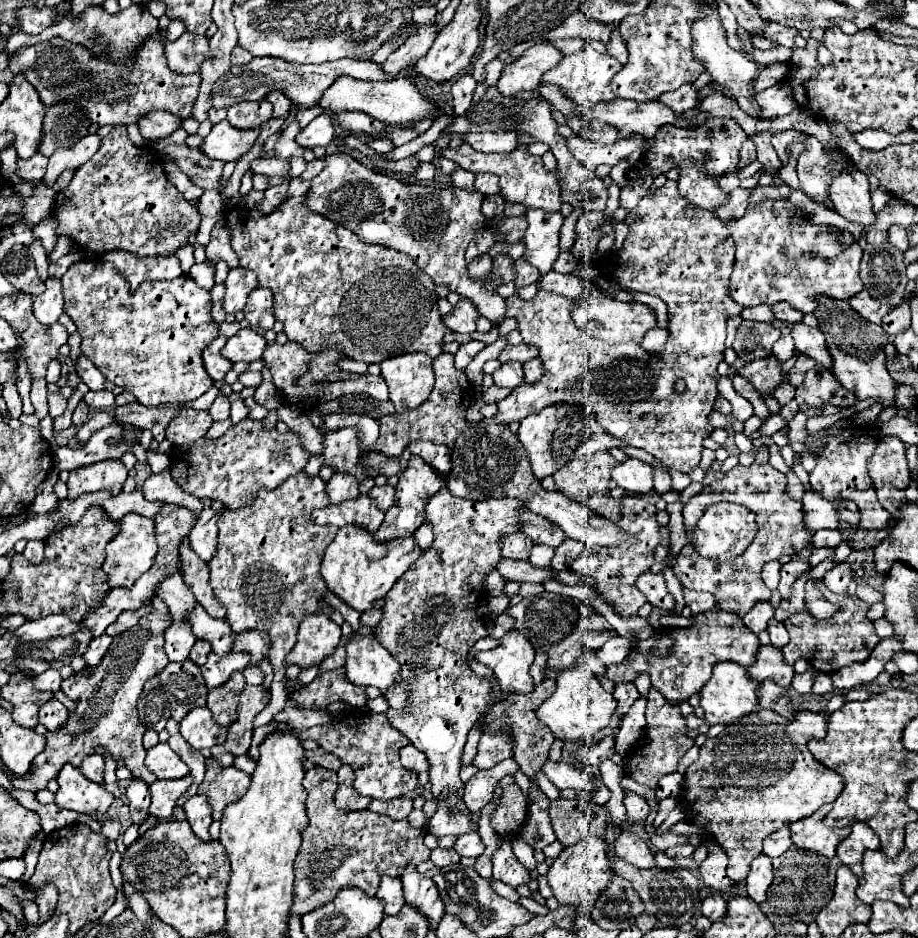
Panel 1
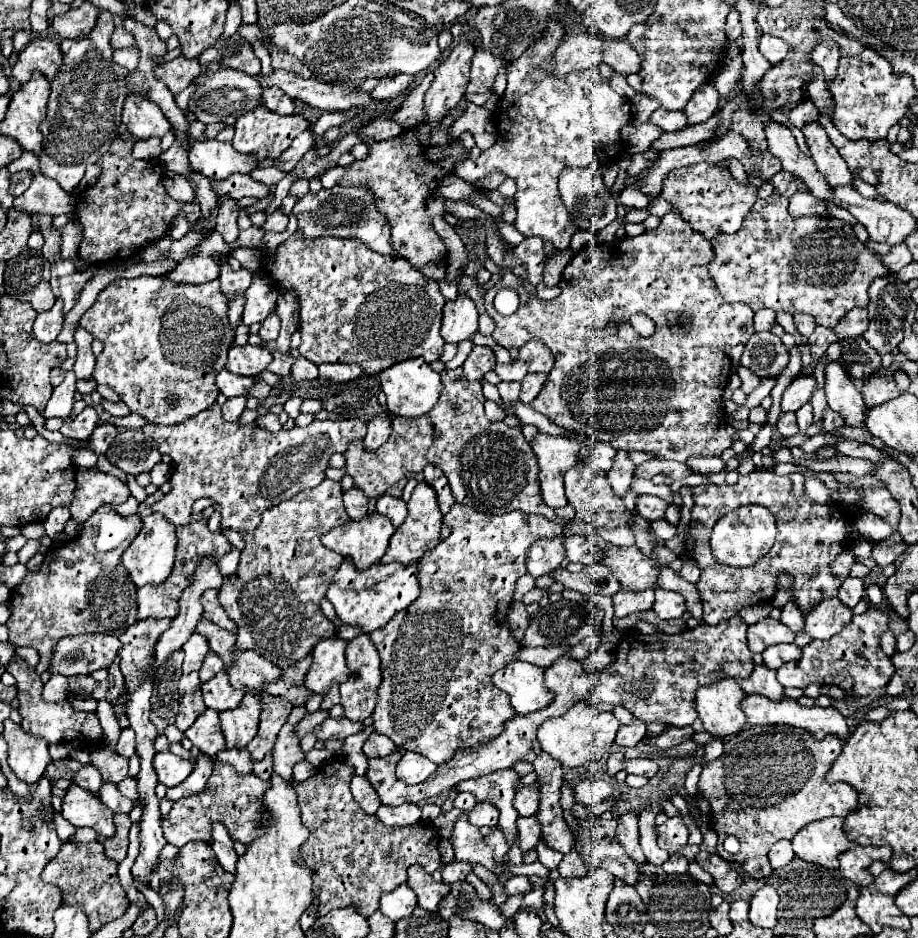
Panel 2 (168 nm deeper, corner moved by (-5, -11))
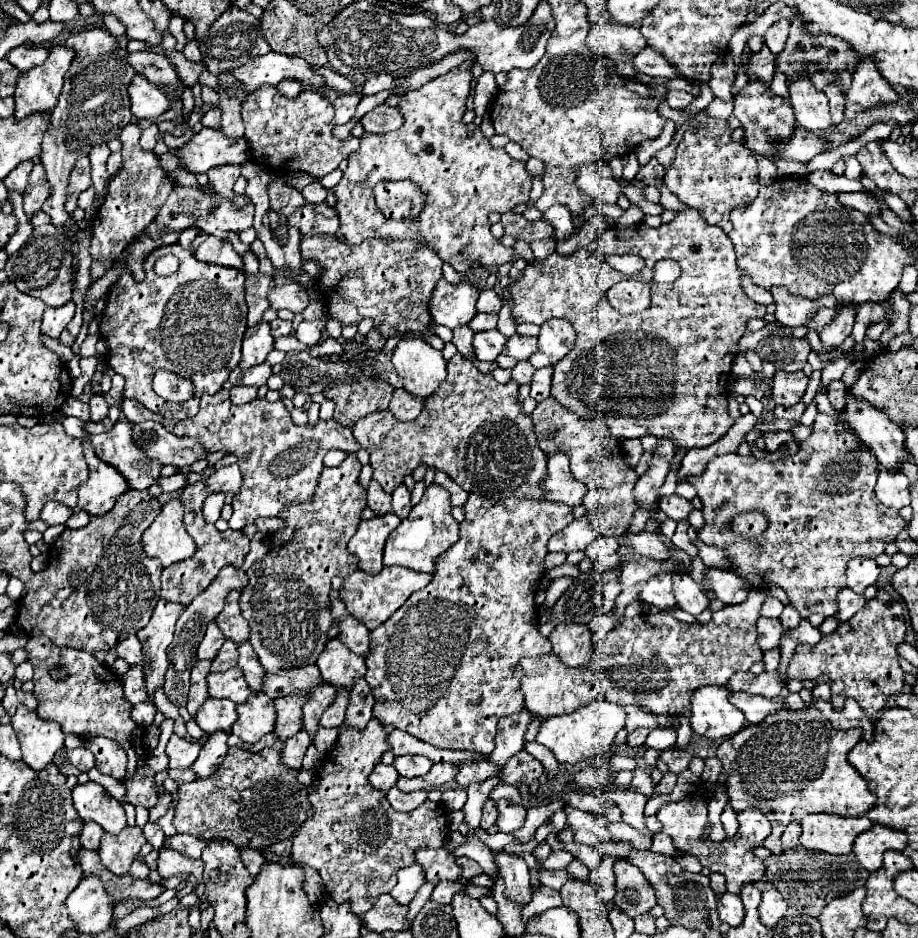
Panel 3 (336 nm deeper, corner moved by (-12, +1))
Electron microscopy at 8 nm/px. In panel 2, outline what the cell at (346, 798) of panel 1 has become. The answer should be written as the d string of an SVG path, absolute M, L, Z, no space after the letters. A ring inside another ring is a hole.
M353 775L353 779L351 779L351 793L353 793L353 799L359 803L359 807L367 815L375 815L375 811L381 807L381 801L377 799L377 793L369 785L367 777Z

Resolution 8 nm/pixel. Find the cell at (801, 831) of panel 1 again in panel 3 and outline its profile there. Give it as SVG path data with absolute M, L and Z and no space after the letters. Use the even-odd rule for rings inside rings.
M814 813L802 819L800 845L830 855L844 855L852 851L854 839L868 831L872 821L868 817L836 817L826 813Z

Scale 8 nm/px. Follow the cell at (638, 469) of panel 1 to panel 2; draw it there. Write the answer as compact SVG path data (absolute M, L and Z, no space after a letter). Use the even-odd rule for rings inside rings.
M637 495L635 505L637 505L637 513L641 513L647 521L661 519L667 509L667 503L655 495Z

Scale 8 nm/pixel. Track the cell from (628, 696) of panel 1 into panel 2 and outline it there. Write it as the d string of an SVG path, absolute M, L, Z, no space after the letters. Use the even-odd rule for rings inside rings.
M633 717L633 721L629 725L623 725L619 731L617 731L617 739L615 743L617 745L623 745L623 747L633 747L637 745L639 741L643 741L647 729L645 729L645 723L641 723L641 719Z

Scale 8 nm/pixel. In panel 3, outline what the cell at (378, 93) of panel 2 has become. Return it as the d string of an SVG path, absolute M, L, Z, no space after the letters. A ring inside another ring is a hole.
M374 75L374 77L370 77L370 79L364 83L362 93L364 93L364 95L374 95L374 93L384 91L384 89L390 89L390 75Z

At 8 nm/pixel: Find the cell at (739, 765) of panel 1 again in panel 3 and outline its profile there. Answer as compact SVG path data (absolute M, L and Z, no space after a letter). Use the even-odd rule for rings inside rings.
M814 707L804 711L778 711L764 719L758 725L748 725L740 729L732 739L724 739L716 749L716 757L722 761L724 771L728 773L728 795L734 811L740 811L748 805L758 807L768 821L772 823L772 835L766 837L764 847L768 847L774 855L782 853L780 835L790 821L800 821L810 813L834 813L840 817L862 817L874 805L876 797L868 789L868 781L848 763L848 751L862 739L860 729L834 729L828 727L828 719L820 715Z

